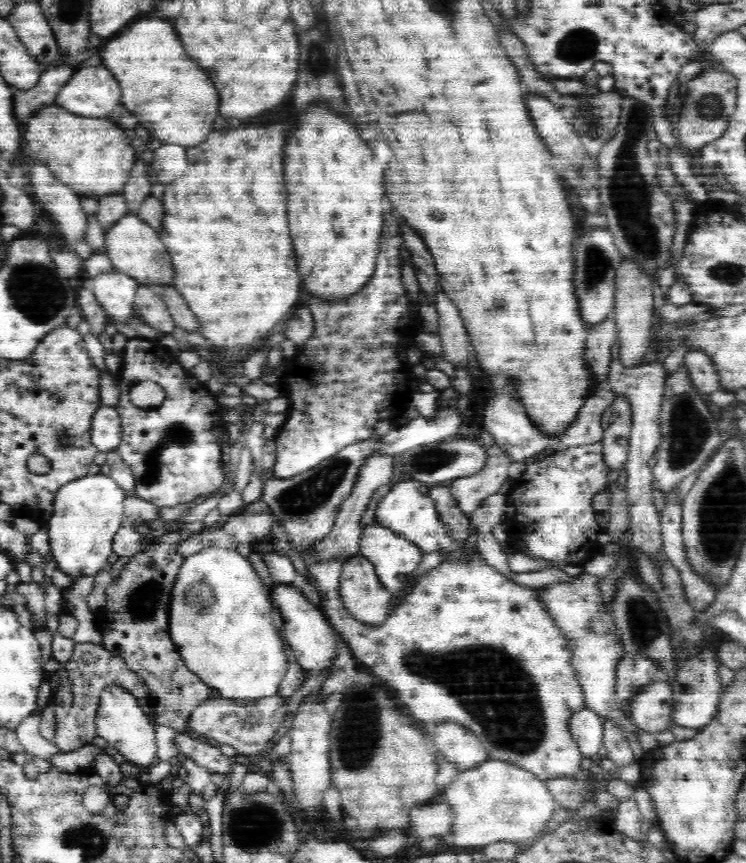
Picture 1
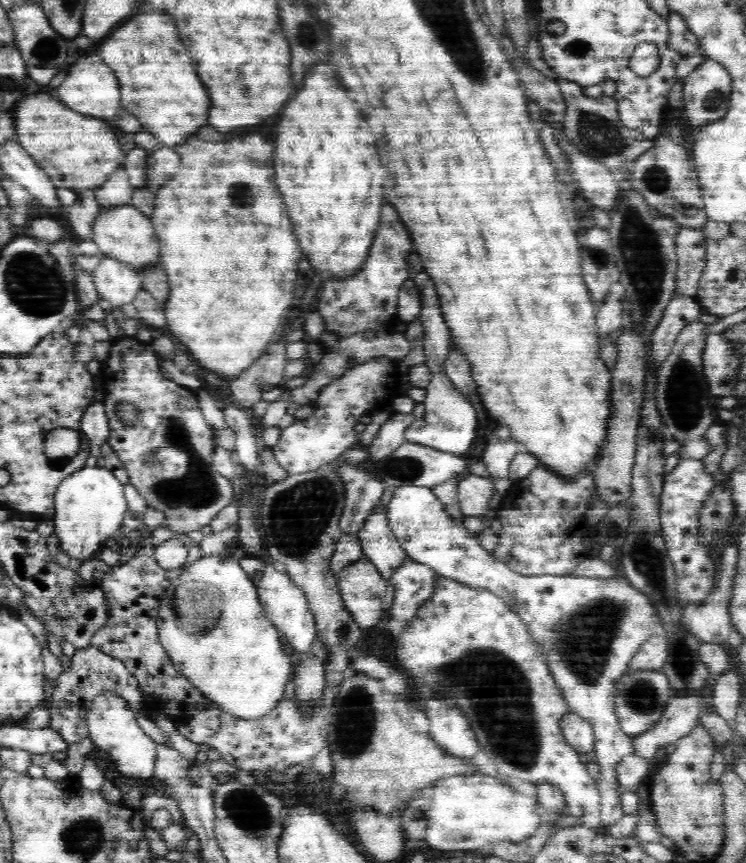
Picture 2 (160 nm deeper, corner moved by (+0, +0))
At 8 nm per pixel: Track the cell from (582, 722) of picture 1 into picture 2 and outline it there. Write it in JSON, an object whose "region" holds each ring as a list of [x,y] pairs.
{"region":[[[568,711],[560,719],[559,727],[568,744],[578,752],[591,753],[595,746],[595,733],[591,721]]]}

